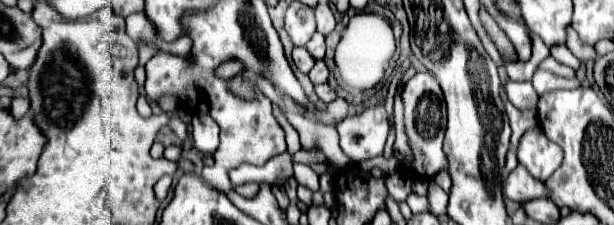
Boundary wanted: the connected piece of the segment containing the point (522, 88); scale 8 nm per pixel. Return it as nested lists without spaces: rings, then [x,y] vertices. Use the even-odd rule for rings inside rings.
[[[504,66],[498,68],[498,74],[500,74],[500,80],[502,80],[502,86],[504,86],[504,90],[506,90],[508,100],[510,100],[516,108],[536,108],[538,94],[534,92],[532,82],[512,82],[512,80],[508,80]]]

